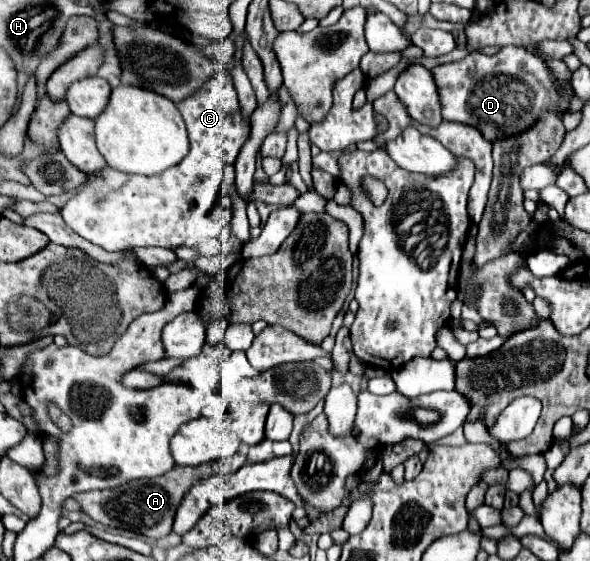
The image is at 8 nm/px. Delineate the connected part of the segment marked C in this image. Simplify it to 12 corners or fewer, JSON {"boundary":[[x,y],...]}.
{"boundary":[[230,73],[178,103],[190,153],[88,173],[62,217],[106,249],[178,247],[250,127]]}

